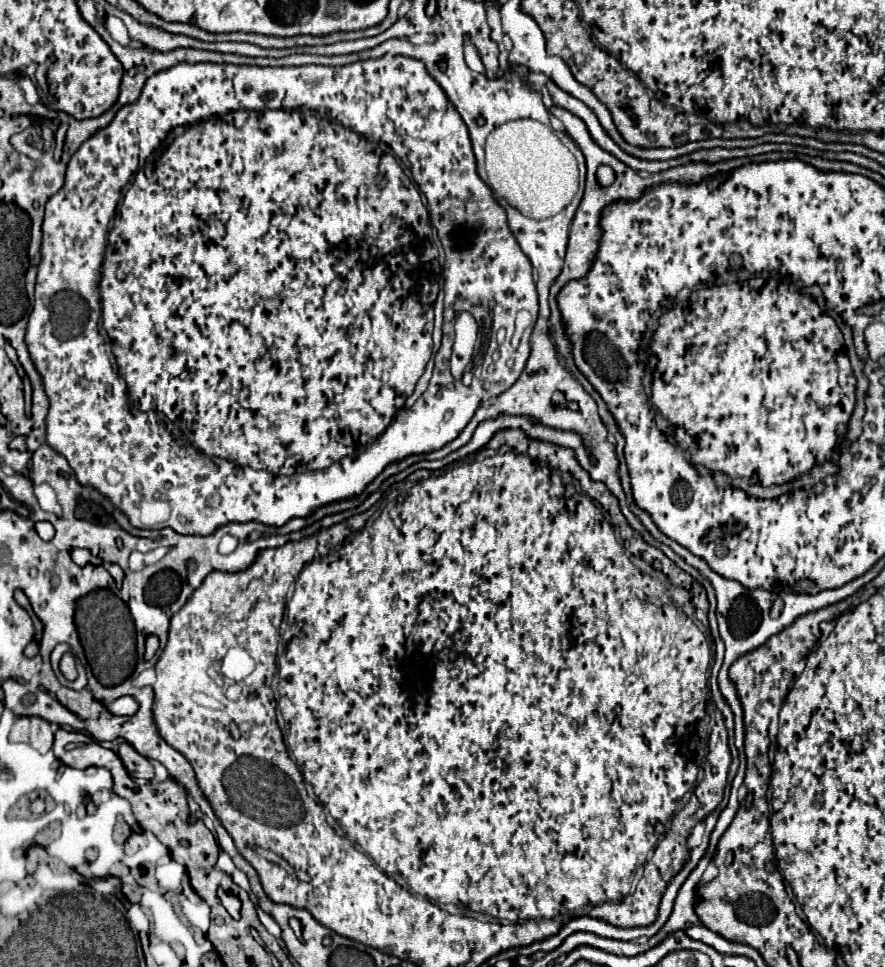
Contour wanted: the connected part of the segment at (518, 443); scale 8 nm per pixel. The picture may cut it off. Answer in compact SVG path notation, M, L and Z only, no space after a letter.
M504 429L500 431L500 439L508 439L508 447L520 447L520 451L524 451L524 447L528 447L528 439L524 439L524 431L520 429Z

